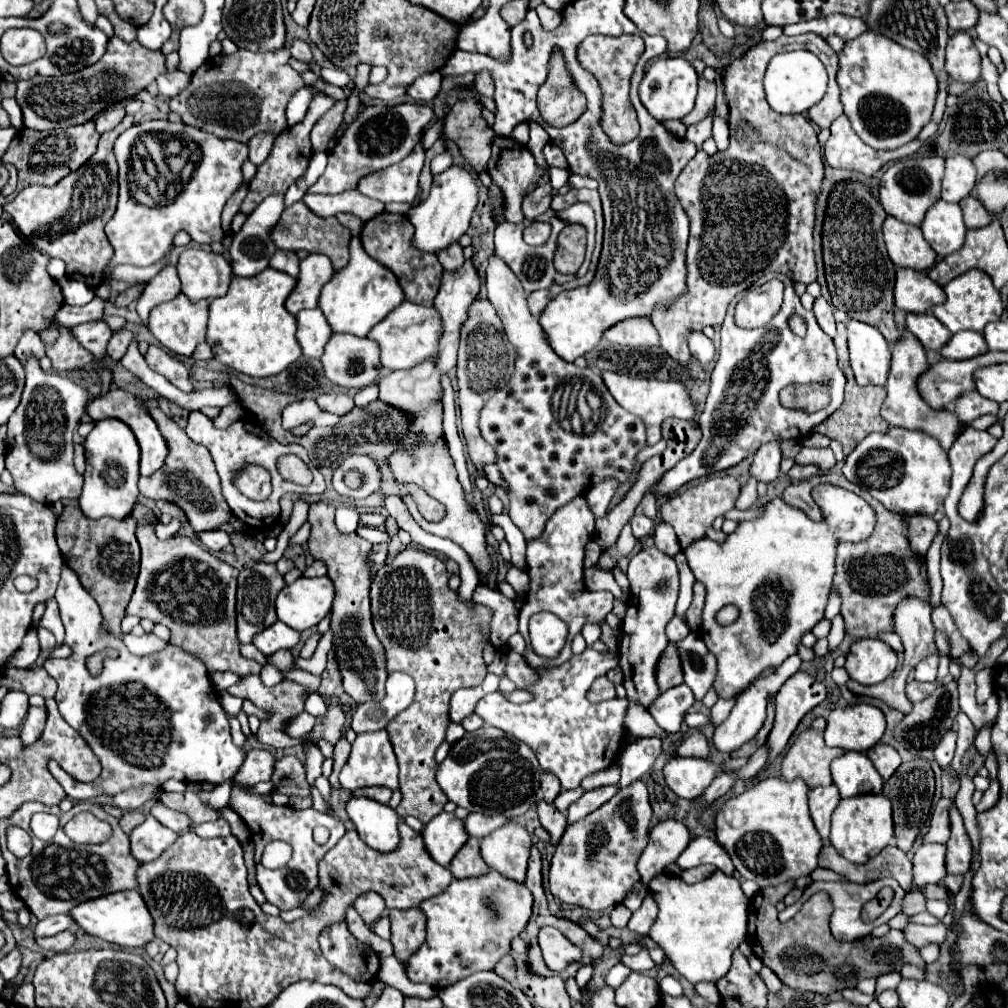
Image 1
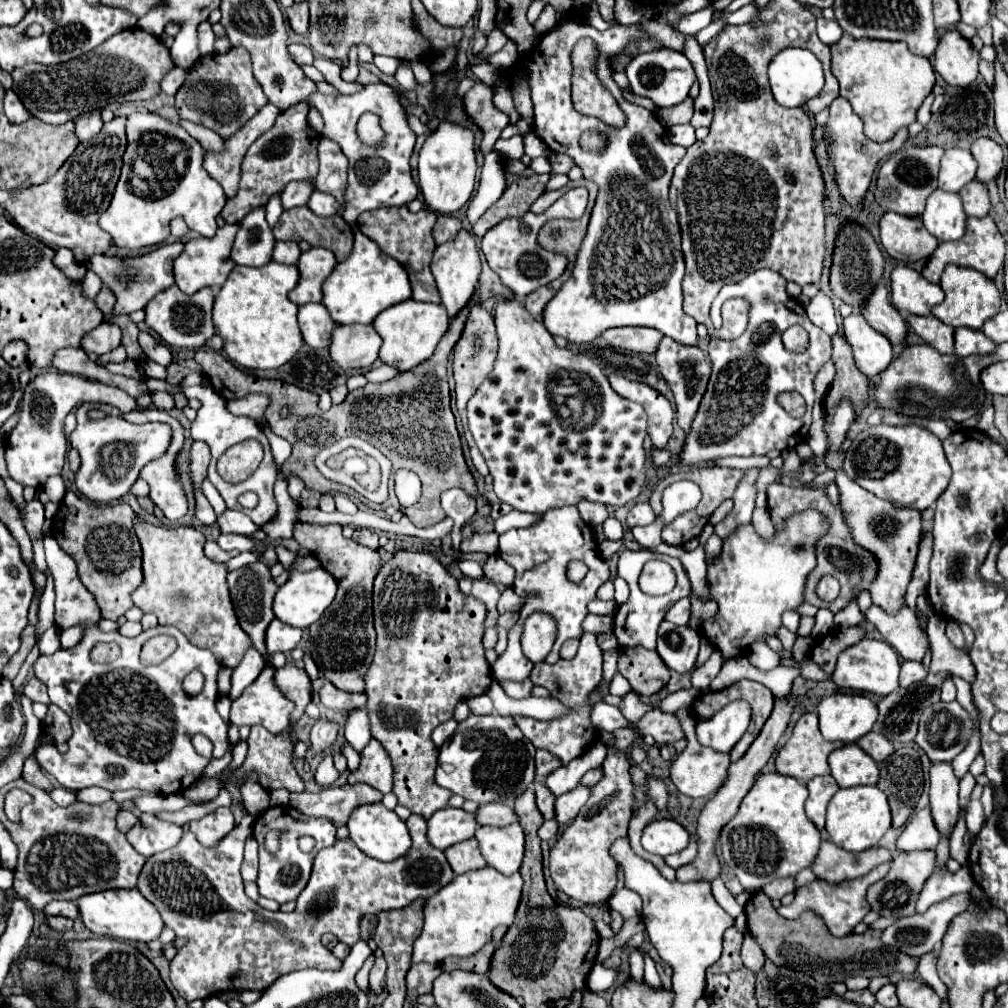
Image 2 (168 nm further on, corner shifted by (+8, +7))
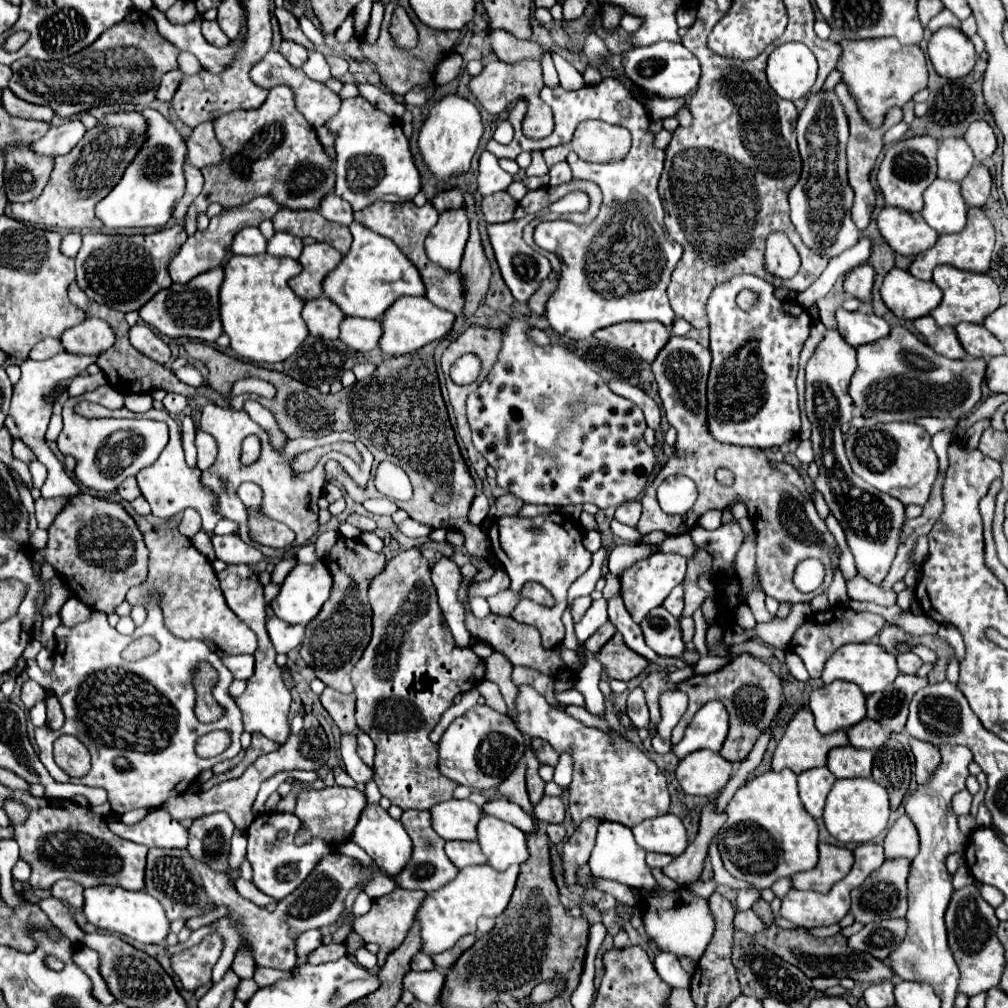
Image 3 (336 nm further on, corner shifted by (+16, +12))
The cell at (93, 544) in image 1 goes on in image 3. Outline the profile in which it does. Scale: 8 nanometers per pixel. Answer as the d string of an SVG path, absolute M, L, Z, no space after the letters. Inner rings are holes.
M88 493L70 497L70 501L64 505L64 509L58 513L54 523L48 527L48 545L44 551L40 551L38 561L44 559L52 563L60 575L60 579L72 589L72 593L86 603L94 611L102 611L106 615L114 613L116 605L120 605L126 597L126 591L134 585L140 585L146 579L148 571L148 549L142 541L142 533L138 531L138 525L134 519L126 513L126 509L120 503L112 503Z

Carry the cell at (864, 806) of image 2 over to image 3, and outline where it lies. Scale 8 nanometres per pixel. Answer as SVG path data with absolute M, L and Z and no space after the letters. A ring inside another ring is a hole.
M844 779L836 781L826 797L824 807L824 825L832 837L840 843L868 843L872 841L882 829L886 829L890 817L888 807L888 793L884 787L876 785L872 779Z

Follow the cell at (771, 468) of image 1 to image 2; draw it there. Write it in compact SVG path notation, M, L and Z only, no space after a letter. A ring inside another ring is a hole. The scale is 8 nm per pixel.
M750 468L746 470L744 482L740 482L736 494L734 494L734 510L720 522L714 526L714 534L722 540L726 540L728 536L732 536L740 526L750 524L752 520L752 510L754 510L754 498L756 498L756 488L754 482L758 478L758 468Z

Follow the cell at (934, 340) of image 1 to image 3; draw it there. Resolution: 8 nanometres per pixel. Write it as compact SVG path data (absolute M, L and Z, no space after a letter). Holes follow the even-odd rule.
M930 315L920 317L914 321L914 327L920 331L920 335L926 339L926 343L940 355L948 359L966 359L966 351L962 349L954 327L940 329Z

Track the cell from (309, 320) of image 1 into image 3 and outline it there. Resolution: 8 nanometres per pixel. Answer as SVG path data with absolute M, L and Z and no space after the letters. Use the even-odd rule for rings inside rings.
M310 299L304 303L302 319L314 337L322 339L338 339L338 325L346 315L328 299Z

